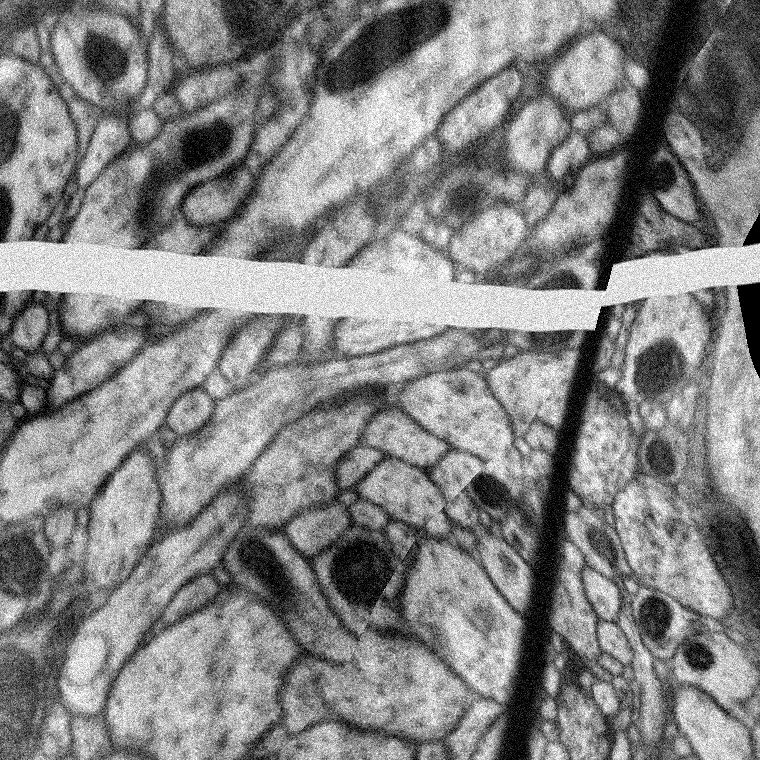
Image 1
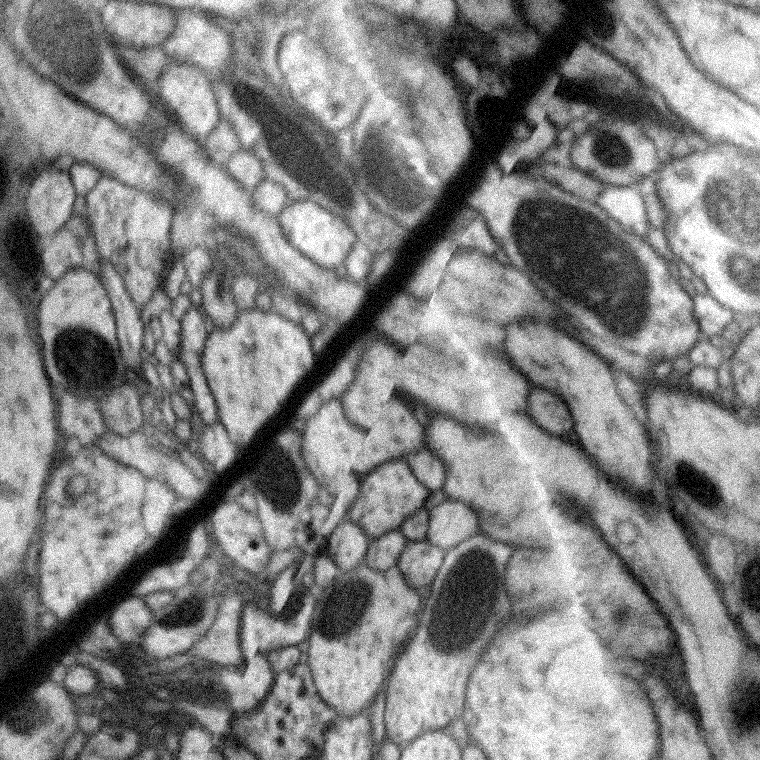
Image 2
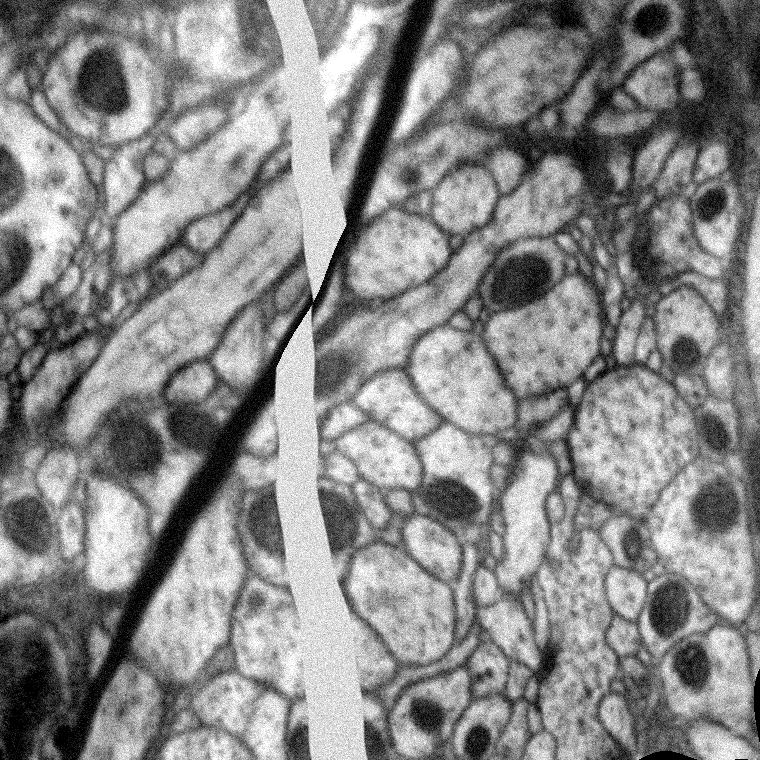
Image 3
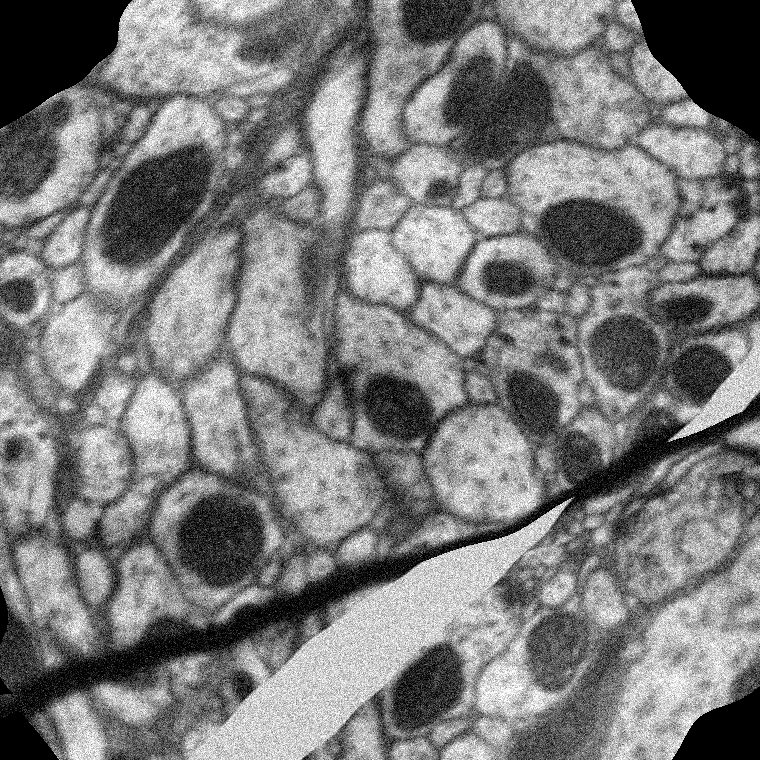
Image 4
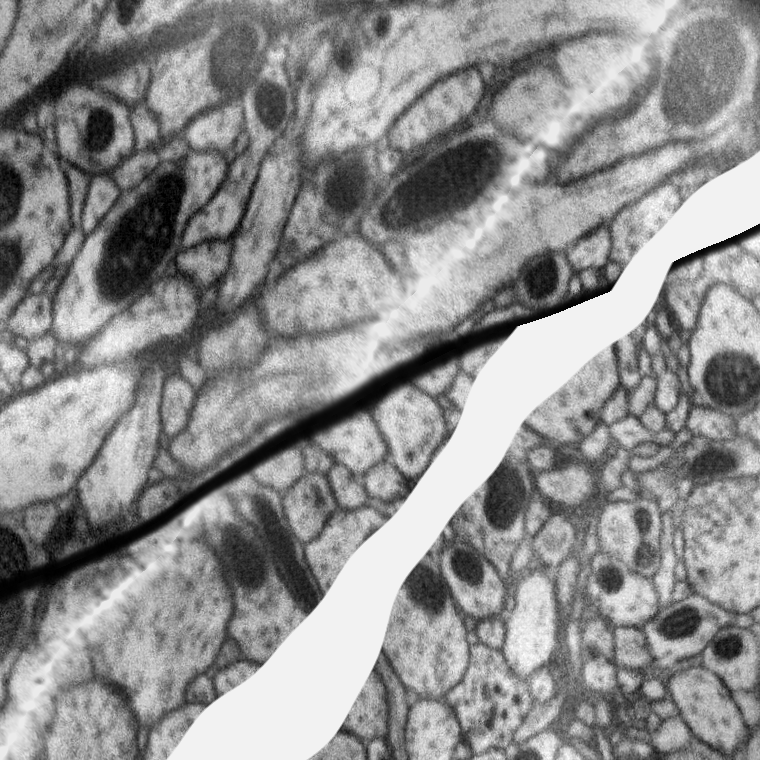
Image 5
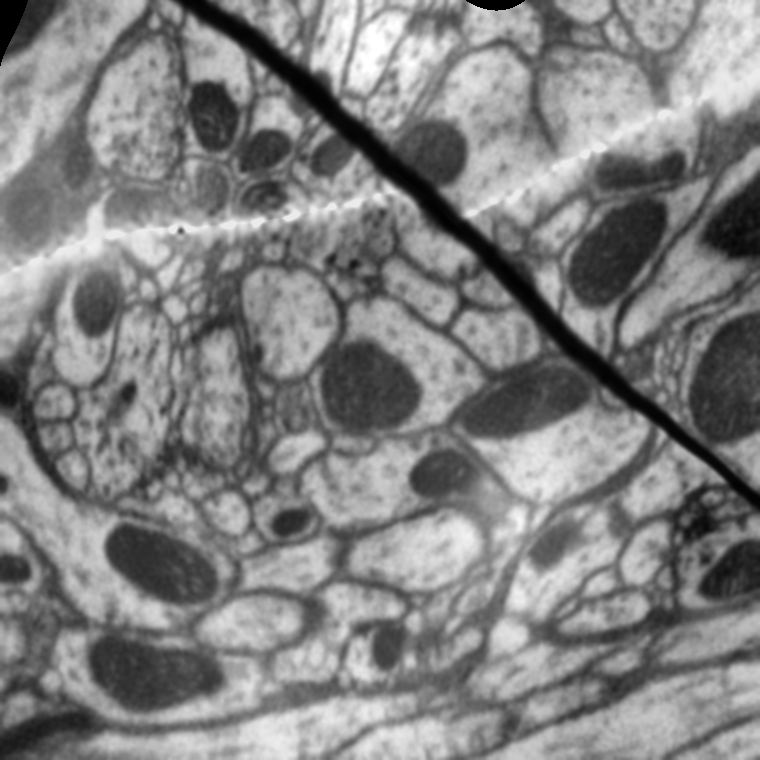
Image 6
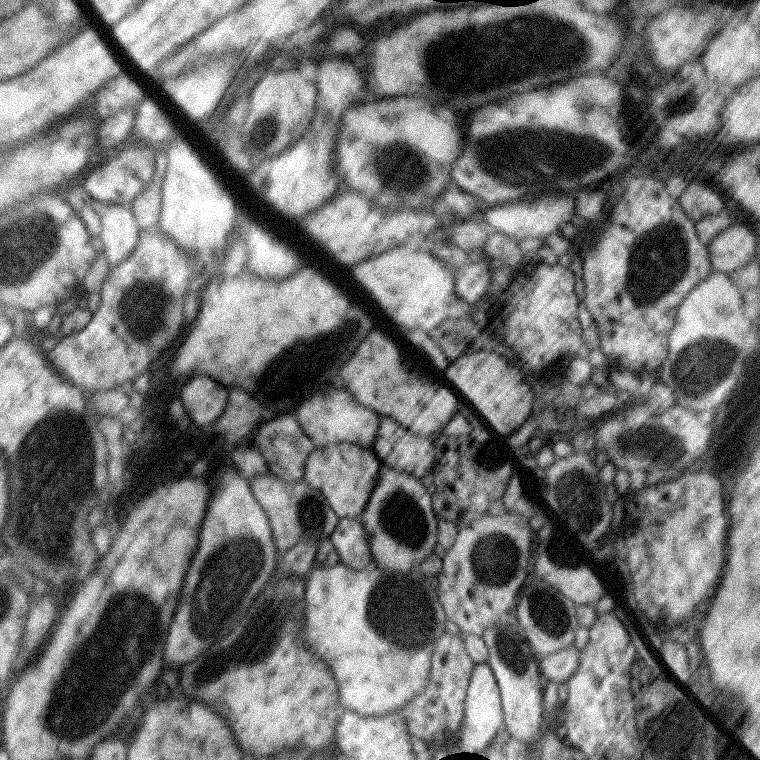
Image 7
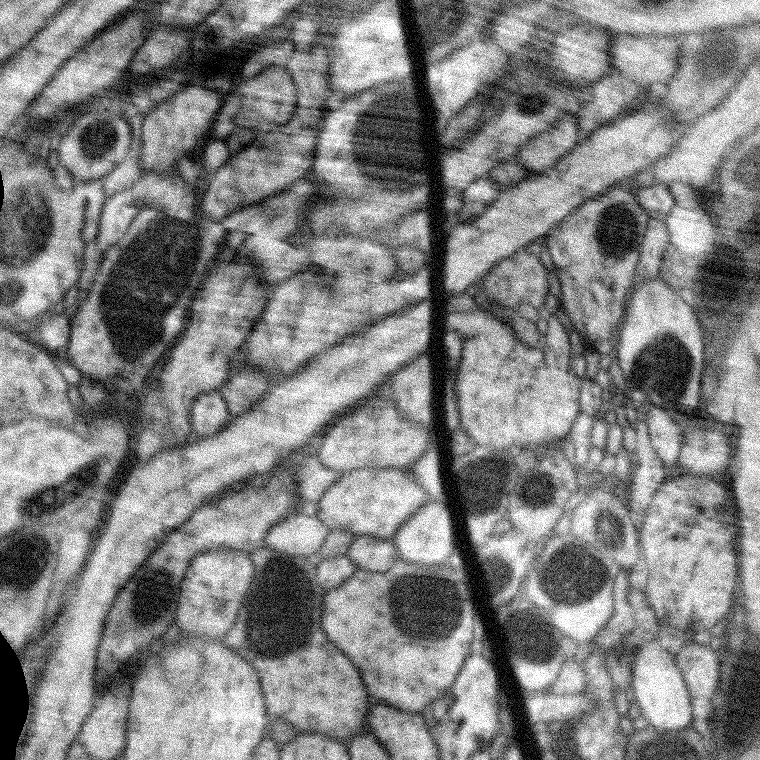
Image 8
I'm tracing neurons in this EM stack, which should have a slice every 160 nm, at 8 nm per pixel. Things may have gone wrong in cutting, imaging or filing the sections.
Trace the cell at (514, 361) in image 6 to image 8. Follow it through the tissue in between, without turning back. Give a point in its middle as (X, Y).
(370, 435)

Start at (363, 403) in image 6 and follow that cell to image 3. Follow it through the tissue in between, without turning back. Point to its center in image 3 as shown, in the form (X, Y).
(454, 371)

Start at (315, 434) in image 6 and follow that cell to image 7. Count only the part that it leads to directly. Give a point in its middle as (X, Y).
(474, 279)

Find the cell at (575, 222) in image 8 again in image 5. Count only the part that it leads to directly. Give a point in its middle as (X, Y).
(641, 233)

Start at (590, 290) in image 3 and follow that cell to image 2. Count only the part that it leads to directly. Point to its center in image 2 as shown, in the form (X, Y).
(263, 389)

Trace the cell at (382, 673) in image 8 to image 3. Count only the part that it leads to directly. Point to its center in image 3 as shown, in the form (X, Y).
(413, 610)

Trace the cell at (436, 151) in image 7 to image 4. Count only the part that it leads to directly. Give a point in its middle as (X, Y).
(215, 537)

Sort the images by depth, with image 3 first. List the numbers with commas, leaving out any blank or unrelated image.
3, 1, 5, 2, 8, 4, 7, 6

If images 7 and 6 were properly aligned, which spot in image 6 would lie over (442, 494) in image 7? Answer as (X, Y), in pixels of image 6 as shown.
(384, 214)

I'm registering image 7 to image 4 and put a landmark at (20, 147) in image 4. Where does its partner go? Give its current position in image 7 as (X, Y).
(18, 230)

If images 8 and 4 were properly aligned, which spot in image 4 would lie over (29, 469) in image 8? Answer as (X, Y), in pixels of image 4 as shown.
(239, 1)

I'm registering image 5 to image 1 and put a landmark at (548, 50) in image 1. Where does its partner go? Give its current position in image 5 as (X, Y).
(504, 46)

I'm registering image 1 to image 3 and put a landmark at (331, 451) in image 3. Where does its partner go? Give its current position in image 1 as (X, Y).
(364, 484)

